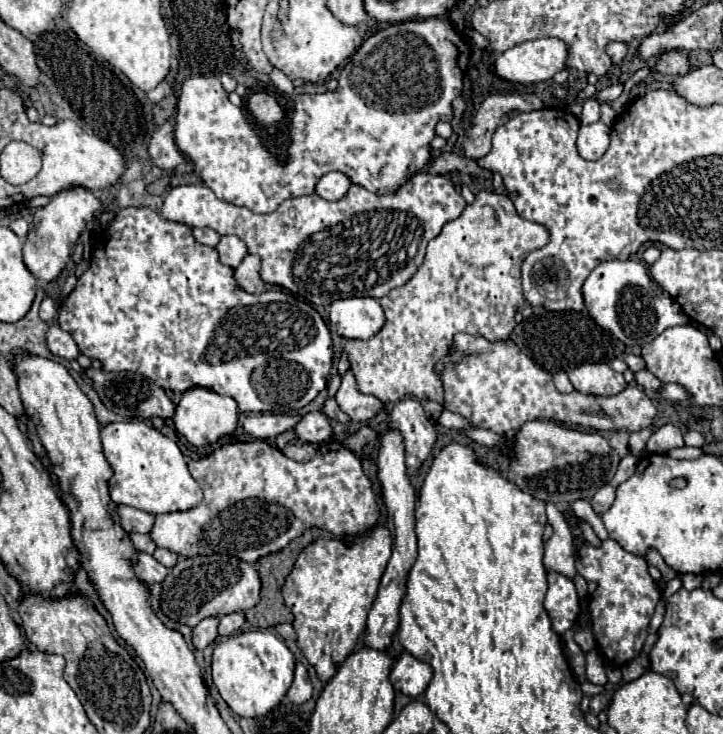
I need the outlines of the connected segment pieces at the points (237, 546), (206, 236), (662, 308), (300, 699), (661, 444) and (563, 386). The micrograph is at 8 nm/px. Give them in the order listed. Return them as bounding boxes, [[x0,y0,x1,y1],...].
[[149,440,381,563],[193,229,221,247],[583,261,689,347],[287,663,313,703],[647,425,685,453],[553,371,573,393]]

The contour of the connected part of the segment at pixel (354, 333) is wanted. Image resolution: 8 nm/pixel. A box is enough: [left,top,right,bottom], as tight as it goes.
[329,297,385,339]

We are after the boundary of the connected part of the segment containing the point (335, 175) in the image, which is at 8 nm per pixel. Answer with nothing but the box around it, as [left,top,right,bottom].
[315,171,351,201]

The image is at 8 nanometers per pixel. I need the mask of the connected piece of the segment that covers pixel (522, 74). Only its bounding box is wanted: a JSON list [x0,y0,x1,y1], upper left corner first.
[491,37,565,83]

